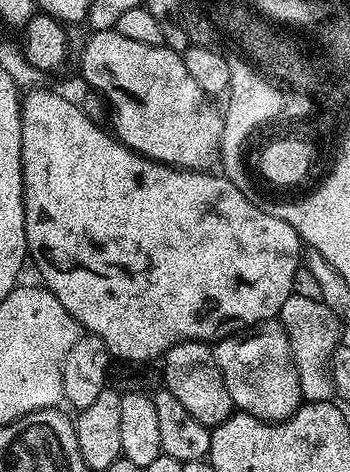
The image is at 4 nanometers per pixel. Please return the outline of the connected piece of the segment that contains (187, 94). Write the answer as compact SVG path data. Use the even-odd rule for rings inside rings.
M114 28L104 32L92 31L91 37L83 44L83 54L79 58L79 68L83 71L83 80L99 93L108 103L109 112L115 115L114 135L120 144L133 149L150 160L159 164L169 164L173 168L189 168L192 170L207 170L216 163L221 142L222 127L195 128L199 120L210 114L211 108L208 97L193 82L189 70L185 70L185 62L180 53L158 44L145 46L145 42L133 42L125 38L125 34Z

